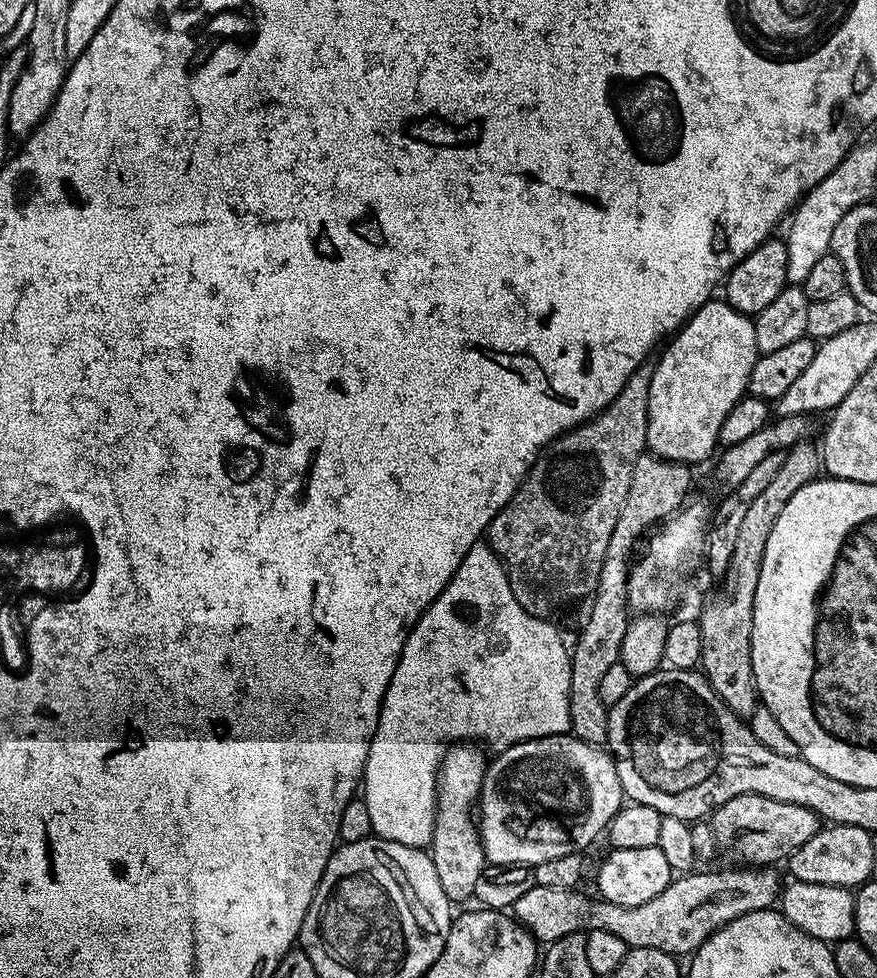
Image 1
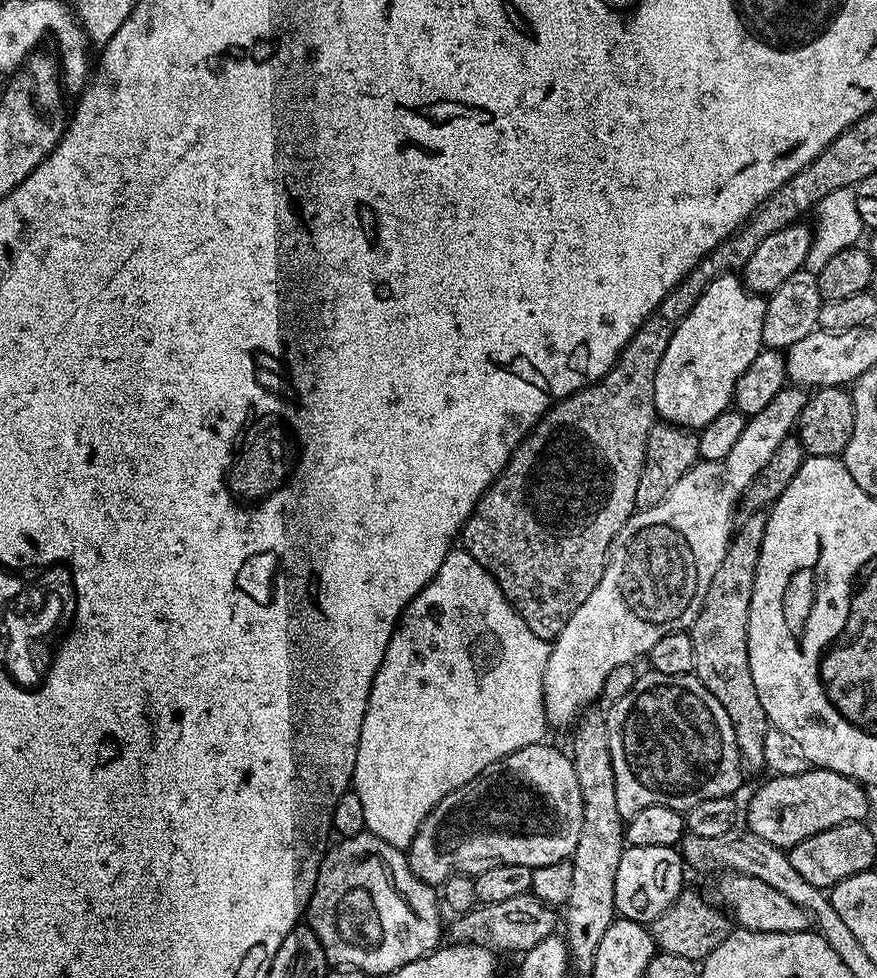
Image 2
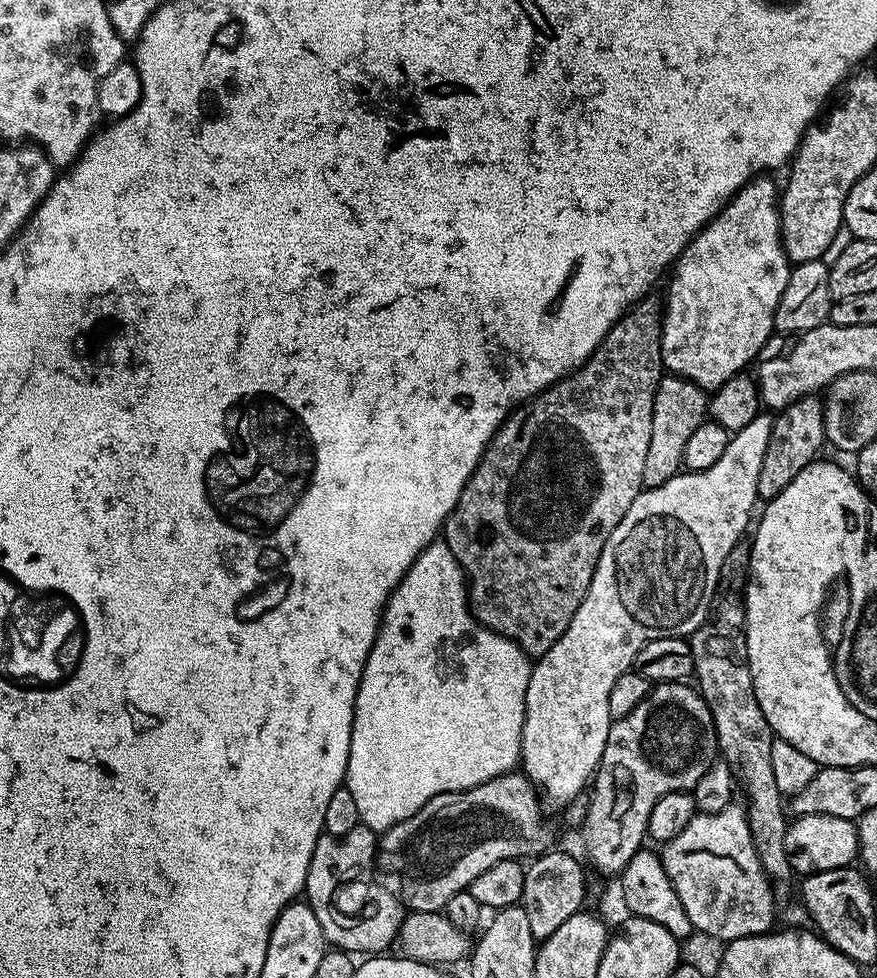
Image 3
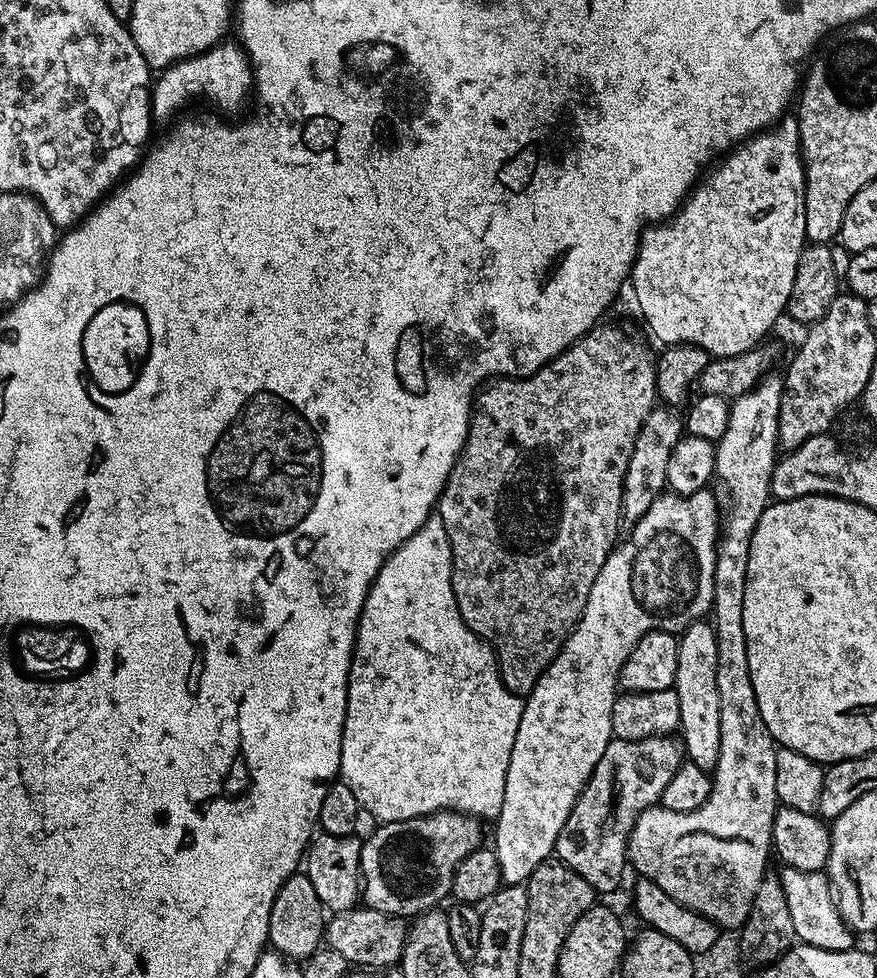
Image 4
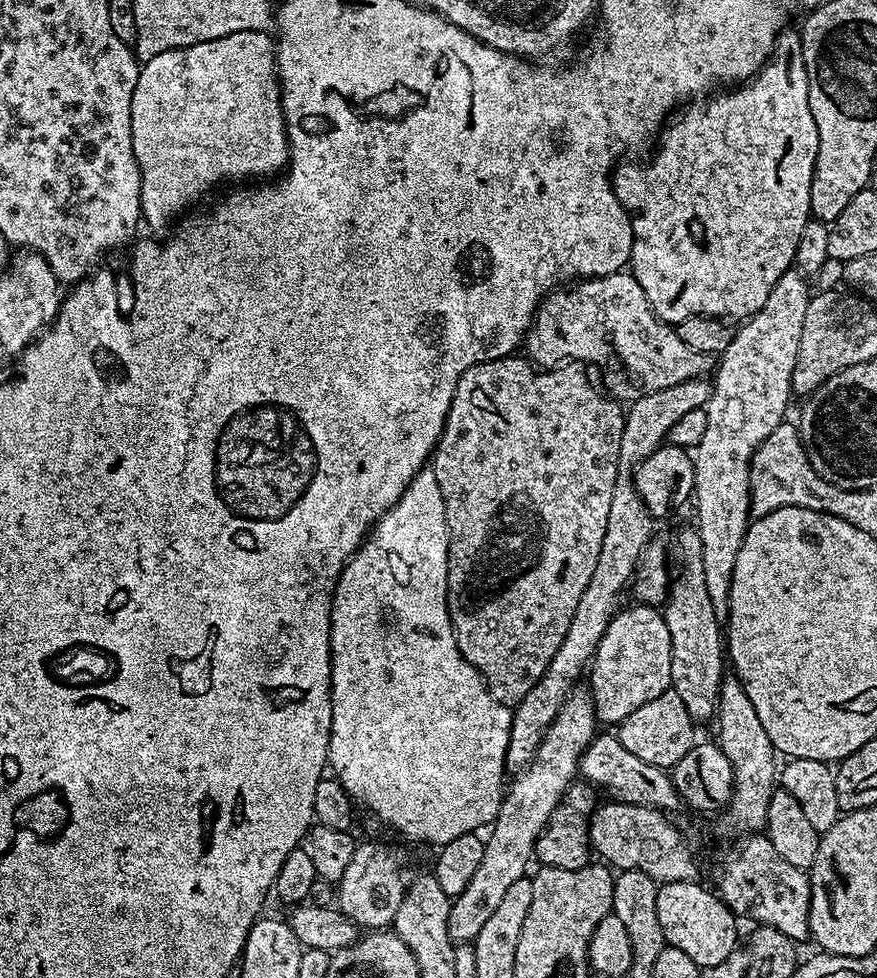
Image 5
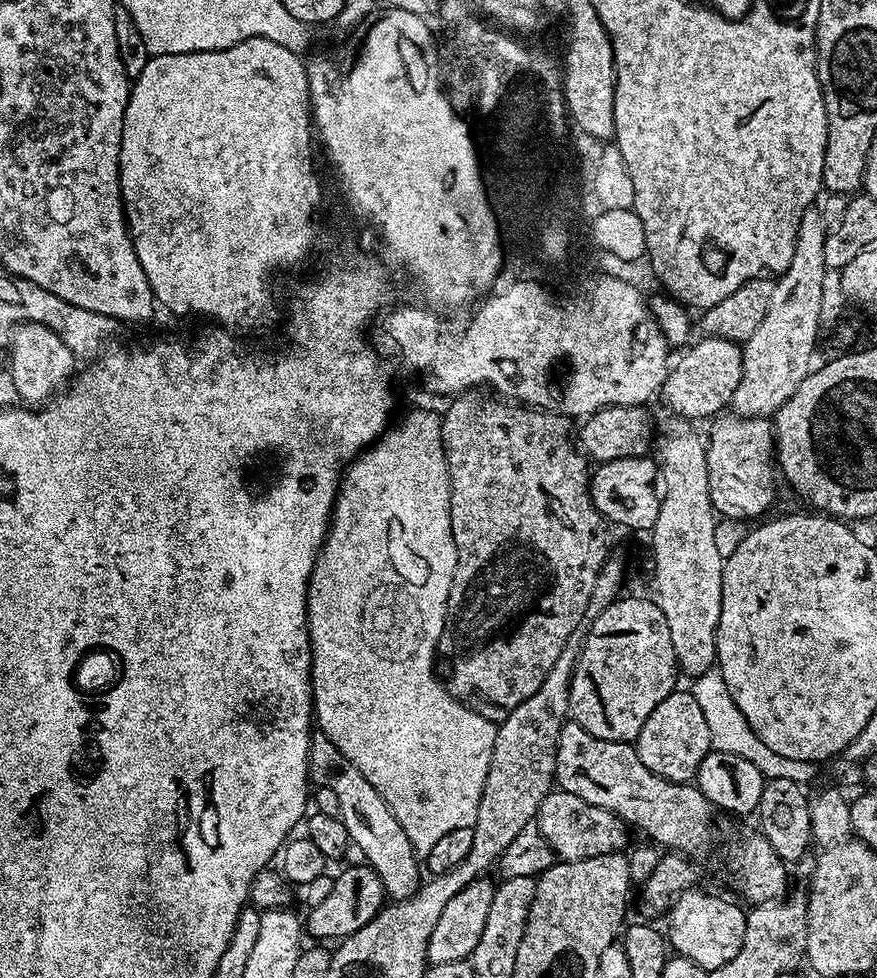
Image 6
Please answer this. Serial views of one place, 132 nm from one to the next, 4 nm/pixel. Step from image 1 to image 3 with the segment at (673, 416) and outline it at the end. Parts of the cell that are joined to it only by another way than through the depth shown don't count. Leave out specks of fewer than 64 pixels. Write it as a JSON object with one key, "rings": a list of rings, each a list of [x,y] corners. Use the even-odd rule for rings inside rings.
{"rings":[[[757,178],[749,180],[735,196],[729,200],[728,205],[719,212],[708,225],[703,228],[698,235],[692,239],[684,248],[684,252],[677,258],[674,267],[671,269],[670,277],[672,281],[668,284],[668,301],[665,299],[662,304],[662,323],[660,325],[660,353],[664,359],[664,368],[671,375],[684,376],[687,380],[692,380],[700,388],[714,390],[722,386],[730,378],[741,375],[744,368],[755,361],[756,355],[762,350],[762,346],[774,334],[776,323],[774,314],[778,310],[778,302],[782,298],[782,290],[786,290],[788,273],[790,271],[790,261],[784,247],[780,241],[780,209],[778,207],[778,184],[772,178]]]}

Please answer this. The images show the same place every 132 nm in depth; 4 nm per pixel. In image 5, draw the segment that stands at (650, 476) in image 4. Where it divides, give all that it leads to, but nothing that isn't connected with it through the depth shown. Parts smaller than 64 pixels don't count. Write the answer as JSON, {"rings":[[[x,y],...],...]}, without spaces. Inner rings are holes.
{"rings":[[[701,378],[637,396],[627,405],[620,447],[620,469],[614,482],[614,498],[610,498],[610,515],[606,518],[606,535],[602,538],[602,551],[598,553],[598,566],[594,566],[594,575],[590,577],[590,582],[578,601],[578,610],[574,610],[574,619],[570,622],[570,630],[566,630],[566,638],[562,638],[562,646],[558,646],[554,658],[550,658],[550,666],[546,666],[542,678],[534,682],[530,694],[526,694],[526,698],[515,705],[505,769],[519,770],[536,758],[538,746],[552,724],[552,719],[558,714],[558,710],[562,710],[569,696],[573,695],[577,687],[575,684],[579,680],[581,683],[586,669],[591,665],[598,642],[602,634],[606,634],[606,626],[618,611],[616,599],[623,594],[627,584],[629,587],[633,583],[640,556],[653,543],[654,518],[649,515],[648,507],[640,501],[640,496],[636,493],[633,470],[639,468],[642,461],[650,458],[667,441],[674,422],[680,421],[692,408],[705,407],[711,396],[711,383]]]}

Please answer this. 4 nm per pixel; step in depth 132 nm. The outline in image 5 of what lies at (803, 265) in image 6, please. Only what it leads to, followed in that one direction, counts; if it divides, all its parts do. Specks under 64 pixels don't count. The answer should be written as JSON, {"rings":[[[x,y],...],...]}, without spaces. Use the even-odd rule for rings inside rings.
{"rings":[[[789,270],[774,282],[770,298],[753,316],[748,317],[733,331],[730,346],[719,353],[718,365],[711,381],[712,396],[706,405],[706,435],[691,453],[696,470],[695,527],[702,542],[702,574],[706,582],[706,594],[710,594],[710,603],[714,606],[716,619],[724,622],[728,618],[728,599],[730,582],[734,578],[734,562],[738,562],[738,550],[746,538],[750,523],[750,490],[748,489],[748,471],[752,465],[752,455],[758,446],[780,424],[785,423],[784,411],[788,408],[788,399],[793,399],[792,375],[794,362],[798,358],[798,342],[802,339],[802,321],[806,319],[806,306],[810,299],[809,281],[795,270]]]}

